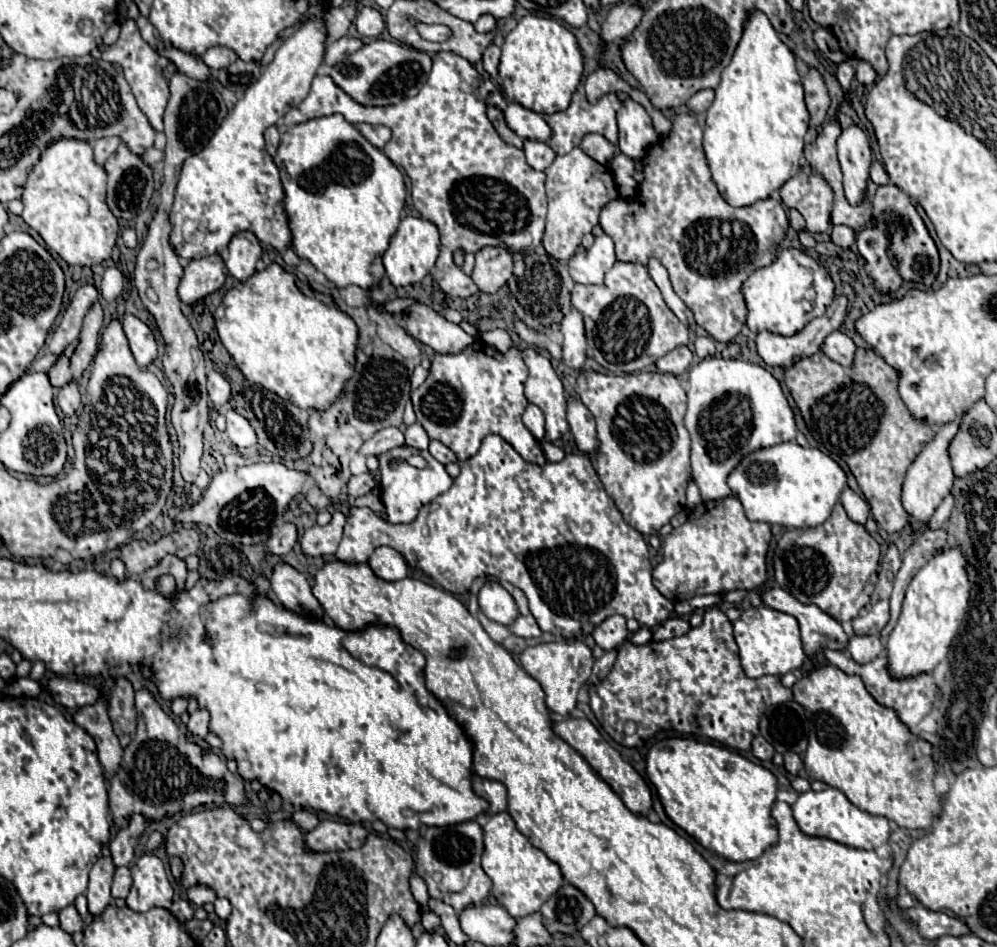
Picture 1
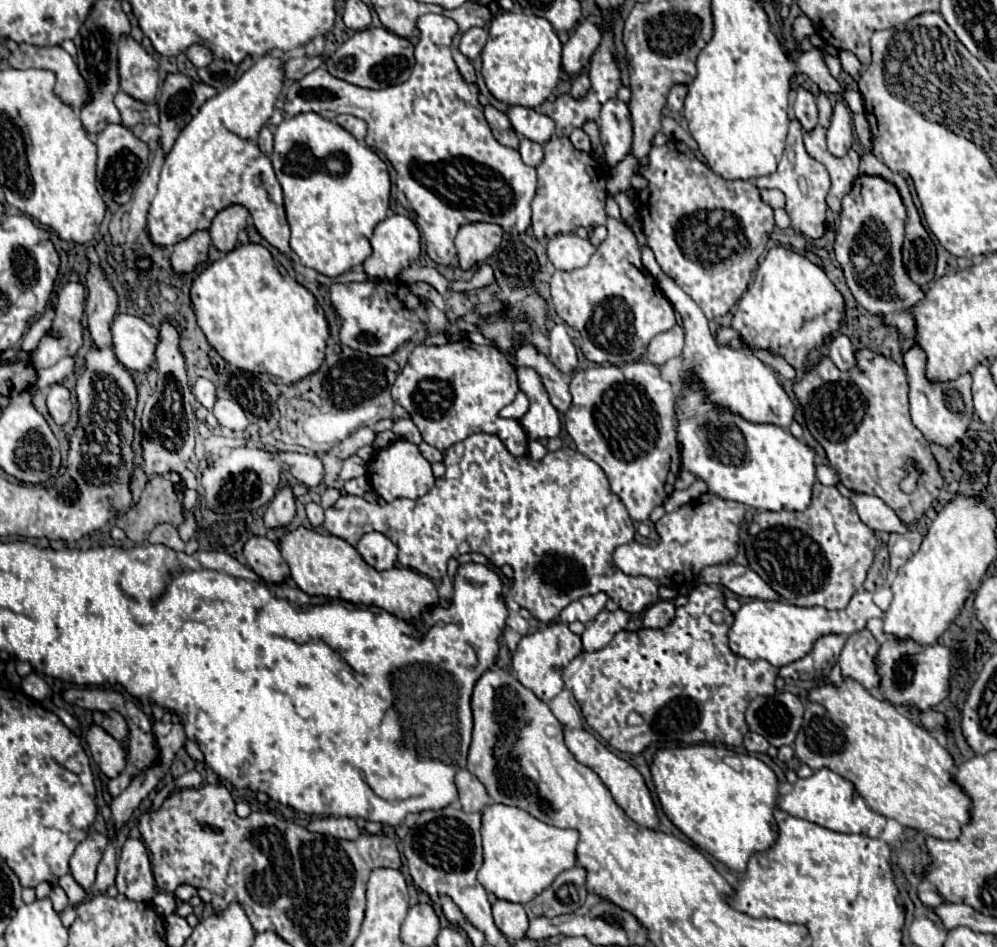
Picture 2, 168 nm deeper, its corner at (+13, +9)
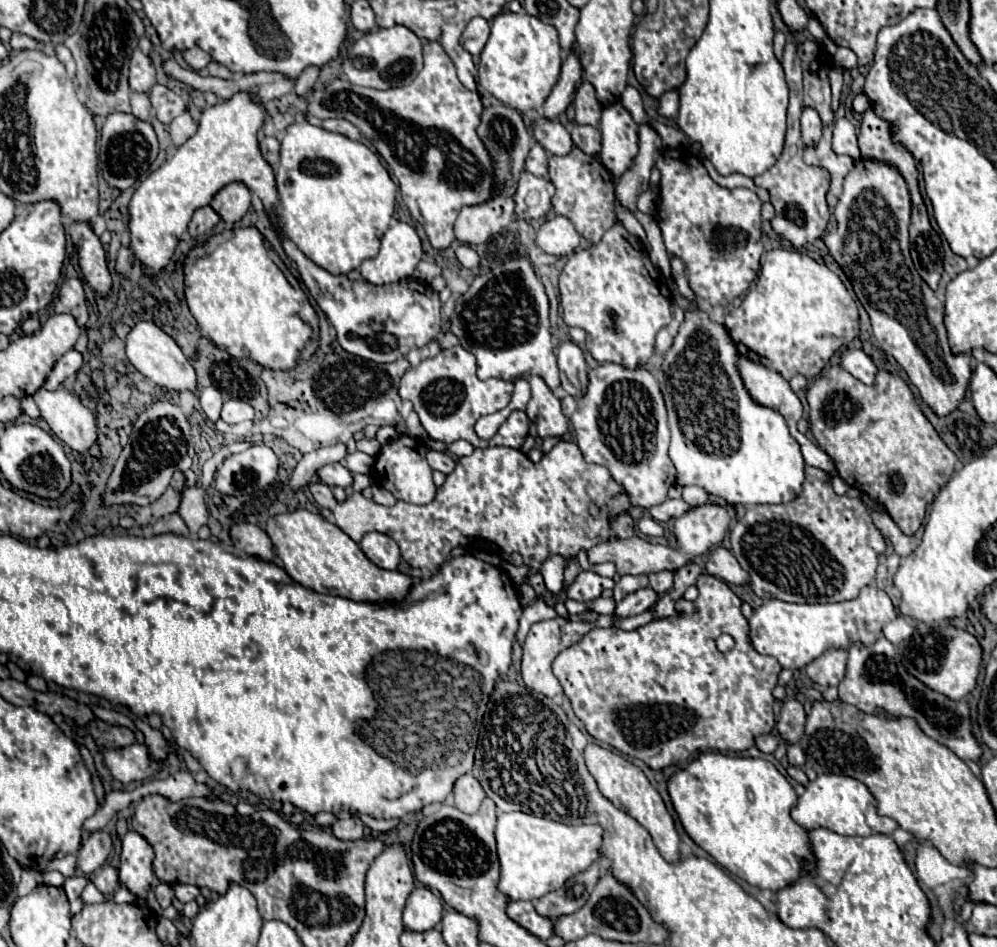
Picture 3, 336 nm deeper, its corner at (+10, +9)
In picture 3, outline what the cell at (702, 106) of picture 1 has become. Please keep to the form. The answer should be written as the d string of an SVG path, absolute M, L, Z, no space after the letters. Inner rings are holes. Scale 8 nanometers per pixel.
M668 91L658 99L658 111L664 117L674 117L678 113L678 105L680 105L680 95L676 91Z

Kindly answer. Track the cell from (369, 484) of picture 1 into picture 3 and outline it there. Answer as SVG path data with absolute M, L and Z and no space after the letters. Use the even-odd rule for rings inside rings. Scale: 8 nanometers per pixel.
M352 453L346 457L346 463L344 463L352 473L370 473L372 471L372 457L368 457L366 453Z

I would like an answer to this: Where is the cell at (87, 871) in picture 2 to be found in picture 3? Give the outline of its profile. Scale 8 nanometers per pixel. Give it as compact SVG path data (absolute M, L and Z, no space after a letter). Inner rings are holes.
M106 831L90 833L78 851L80 873L84 873L86 877L92 877L92 873L104 865L110 849L112 849L112 841Z

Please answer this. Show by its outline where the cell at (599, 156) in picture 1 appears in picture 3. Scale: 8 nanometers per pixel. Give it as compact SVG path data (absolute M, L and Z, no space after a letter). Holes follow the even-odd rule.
M572 125L570 127L572 141L578 149L582 149L588 155L600 153L600 131L590 125Z

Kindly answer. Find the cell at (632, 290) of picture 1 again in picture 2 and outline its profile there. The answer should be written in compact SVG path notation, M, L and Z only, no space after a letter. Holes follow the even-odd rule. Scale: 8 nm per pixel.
M611 217L607 231L607 239L585 267L553 275L551 297L557 315L581 333L581 351L589 361L623 365L641 359L649 341L675 325L675 311L655 279L647 275L633 231Z

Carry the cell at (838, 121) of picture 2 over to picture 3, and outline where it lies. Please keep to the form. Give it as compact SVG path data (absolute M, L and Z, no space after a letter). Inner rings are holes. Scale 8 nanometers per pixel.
M840 117L834 123L834 143L832 143L832 149L836 153L840 153L840 155L850 155L854 159L860 159L856 131L854 131L854 125L846 117Z

